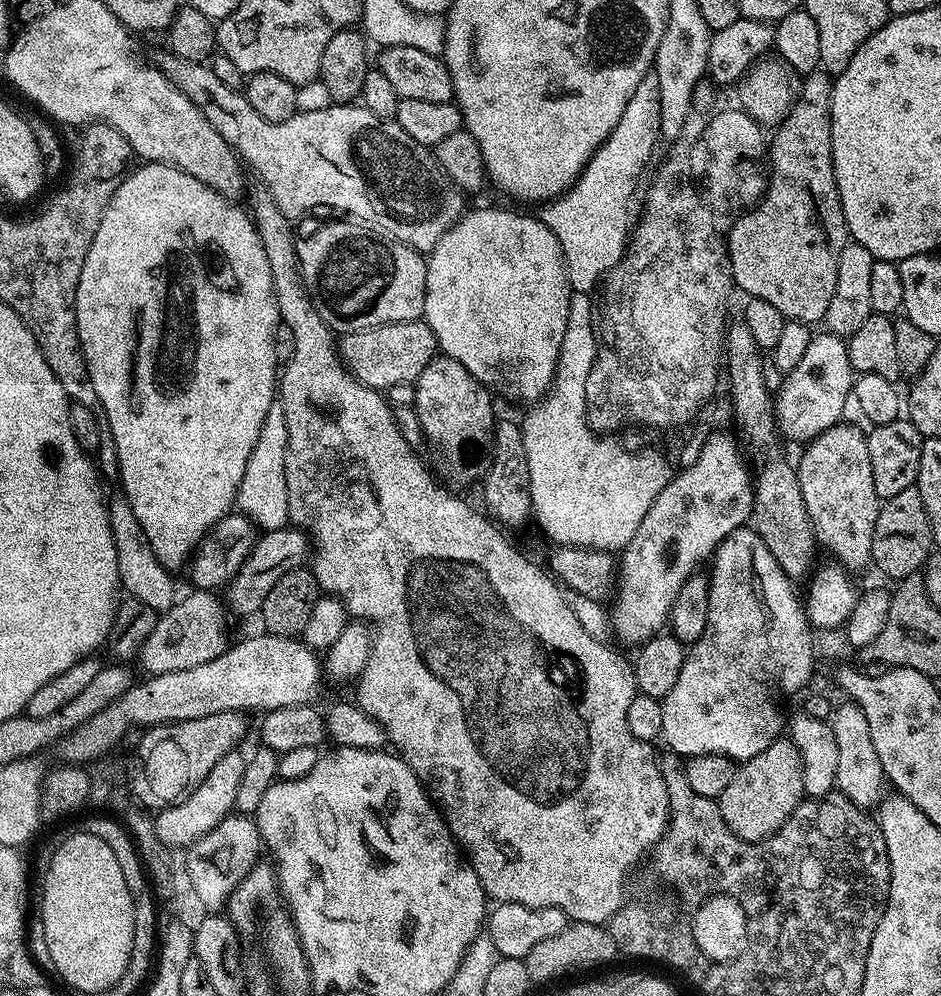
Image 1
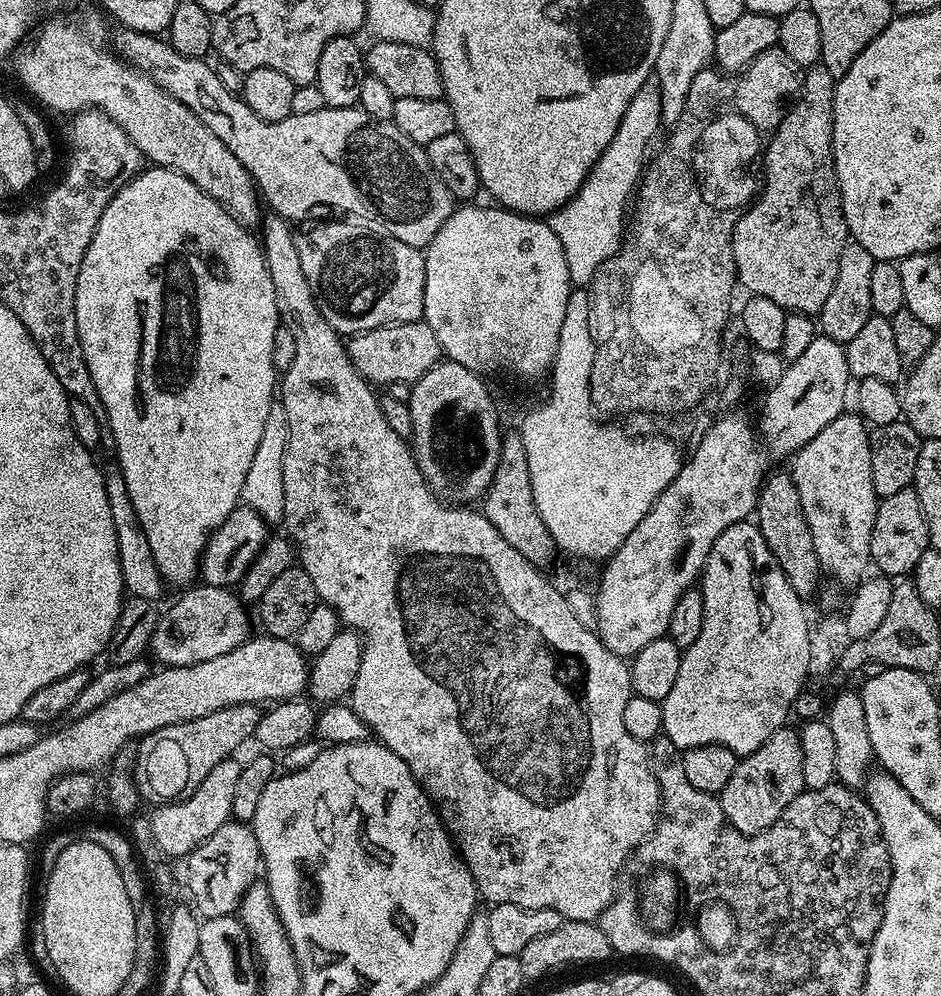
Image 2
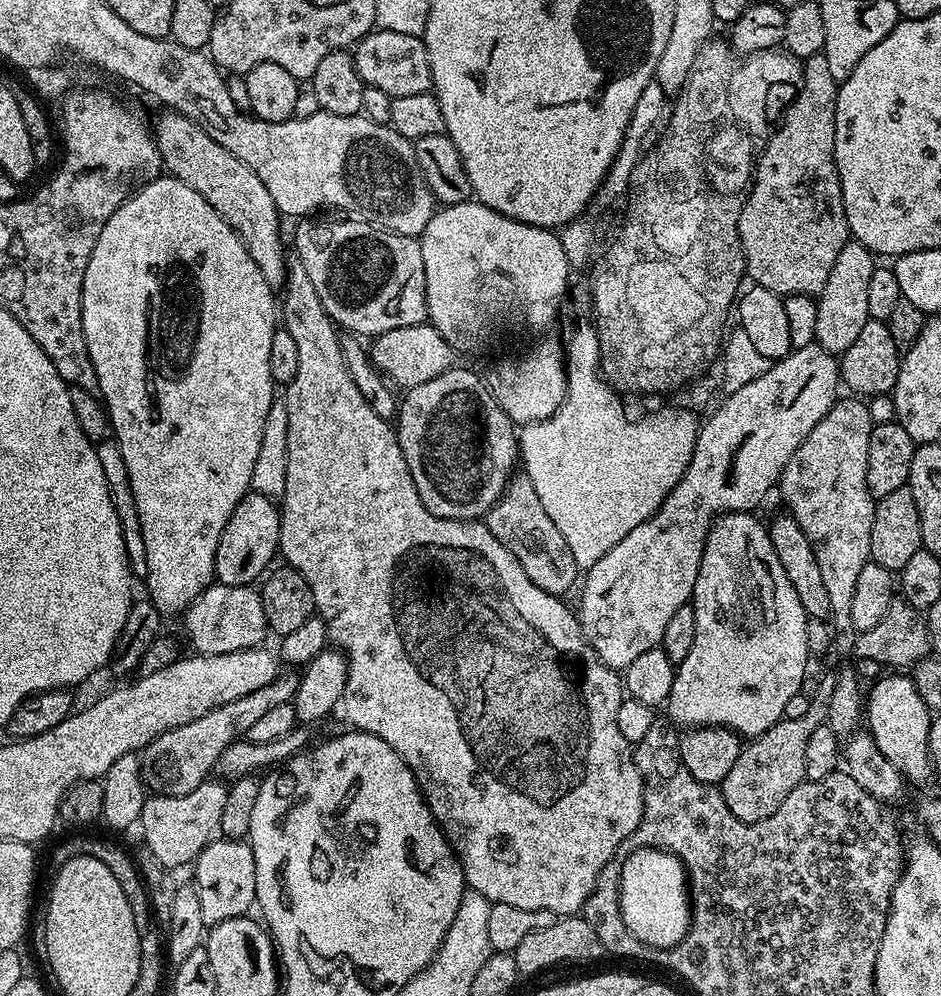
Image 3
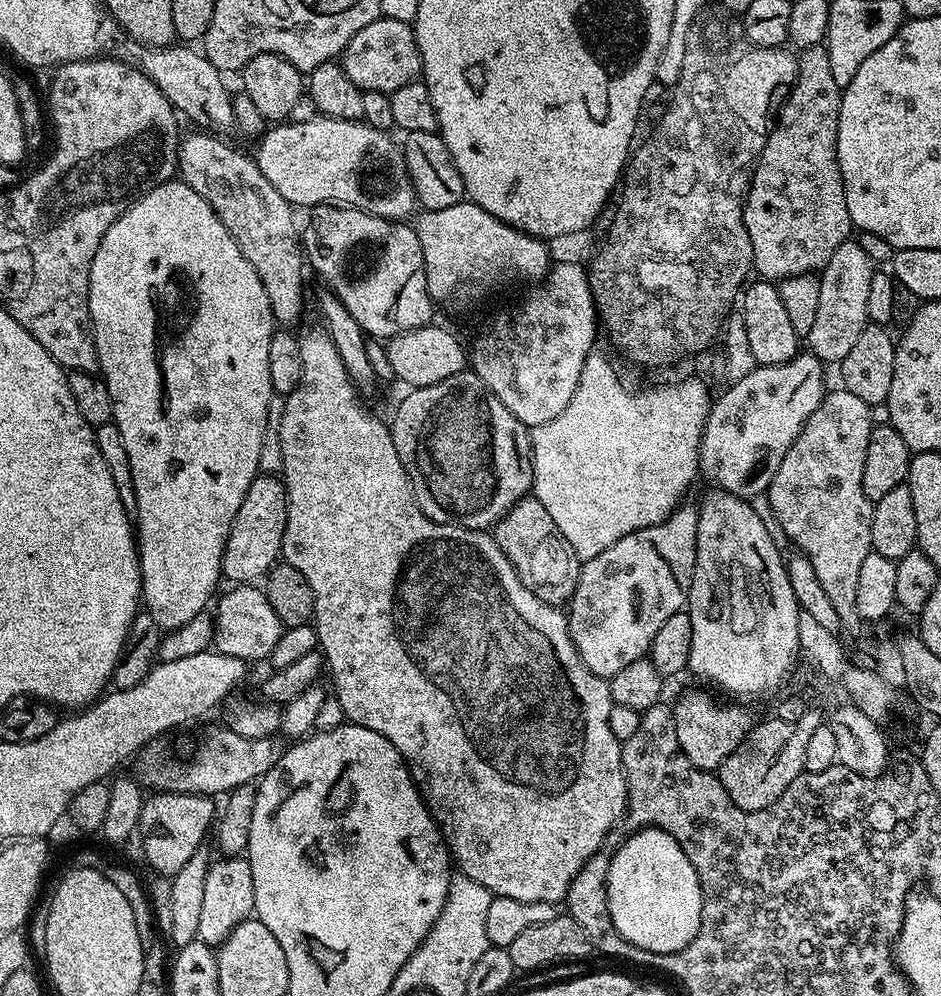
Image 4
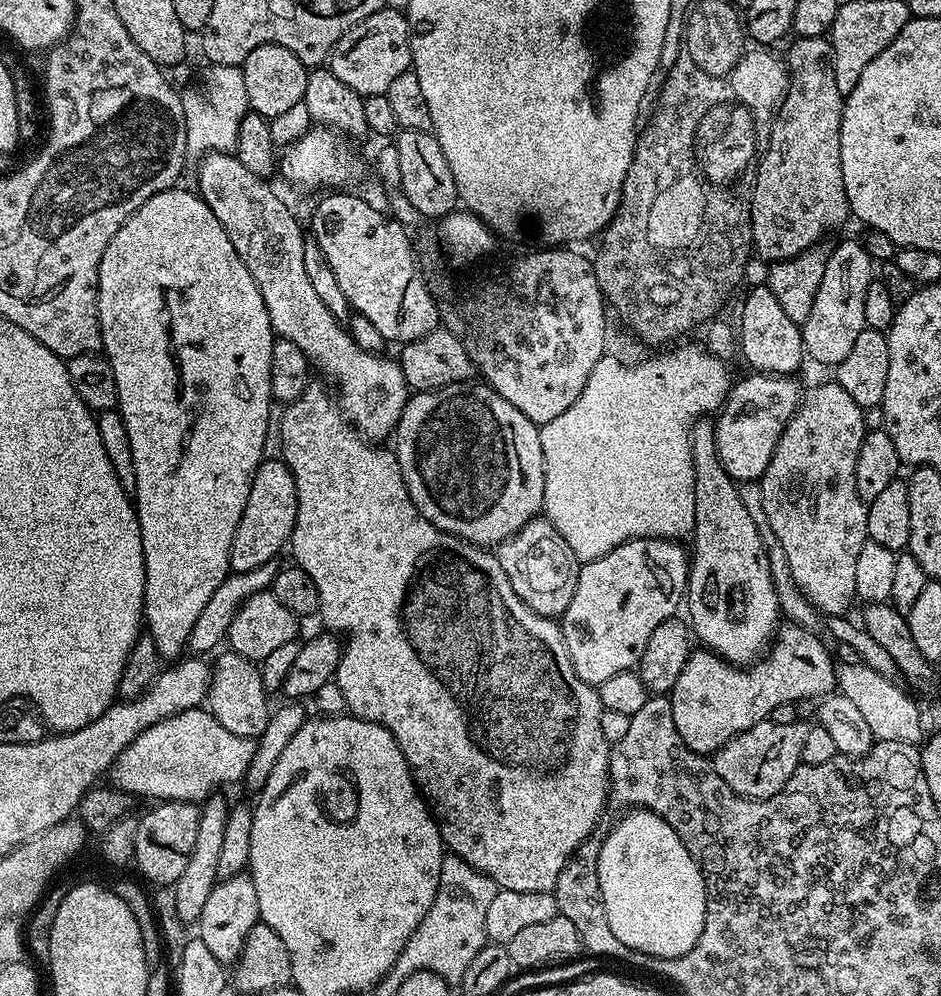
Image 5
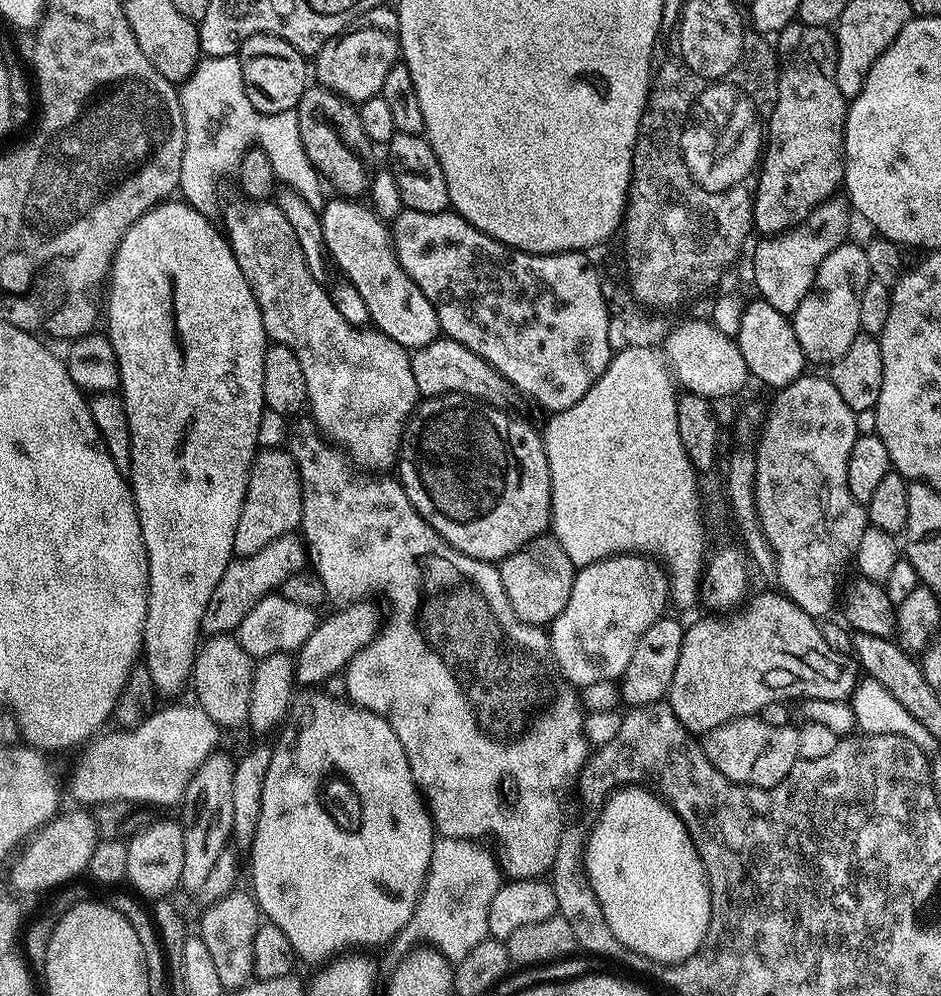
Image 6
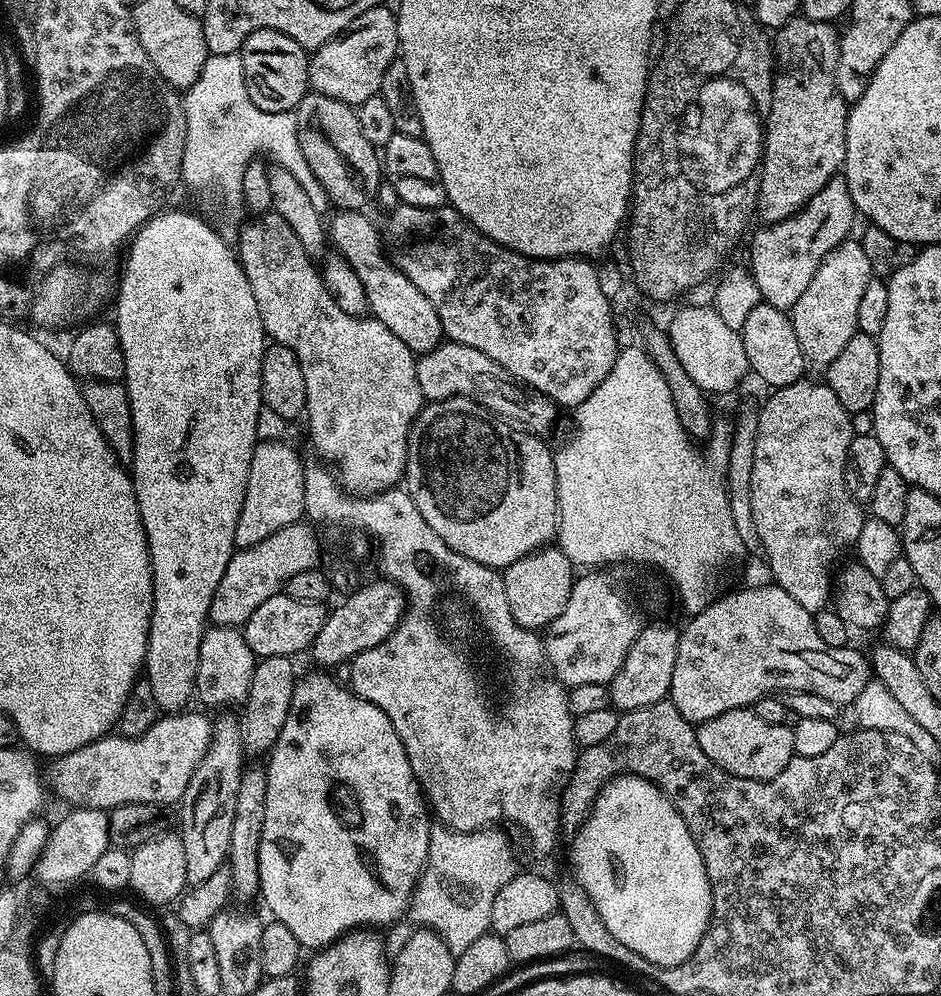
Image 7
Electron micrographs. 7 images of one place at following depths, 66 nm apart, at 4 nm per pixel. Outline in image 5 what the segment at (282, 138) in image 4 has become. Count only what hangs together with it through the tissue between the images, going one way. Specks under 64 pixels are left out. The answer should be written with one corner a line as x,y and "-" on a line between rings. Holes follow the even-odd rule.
313,126
308,129
304,136
299,136
291,144
283,149
282,155
278,160
278,172
282,174
292,184
297,184
300,188
328,188
324,190
348,190
364,176
364,160
355,152
348,148
348,144
343,140
343,135
337,134
333,129
323,126

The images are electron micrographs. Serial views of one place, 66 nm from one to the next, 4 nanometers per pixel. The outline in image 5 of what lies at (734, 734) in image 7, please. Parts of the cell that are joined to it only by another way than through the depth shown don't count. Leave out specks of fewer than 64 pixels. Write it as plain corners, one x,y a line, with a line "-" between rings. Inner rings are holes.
770,718
758,722
750,726
750,730
731,736
715,752
711,757
714,770
720,775
722,782
726,782
726,786
730,786
730,790
740,796
748,796
751,800
770,798
778,794
778,790
782,790
786,782
790,782
790,774
794,774
794,770
800,767
802,745
808,729
809,725
804,722
790,726
781,726

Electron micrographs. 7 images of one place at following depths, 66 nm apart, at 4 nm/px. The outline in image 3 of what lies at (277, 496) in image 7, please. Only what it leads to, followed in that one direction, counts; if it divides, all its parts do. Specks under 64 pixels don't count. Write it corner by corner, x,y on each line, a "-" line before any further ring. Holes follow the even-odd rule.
249,491
242,502
238,502
230,522
226,522
226,530
222,530
216,555
215,579
226,586
255,585
269,571
273,563
271,560
277,559
279,551
280,510
277,501
260,492

